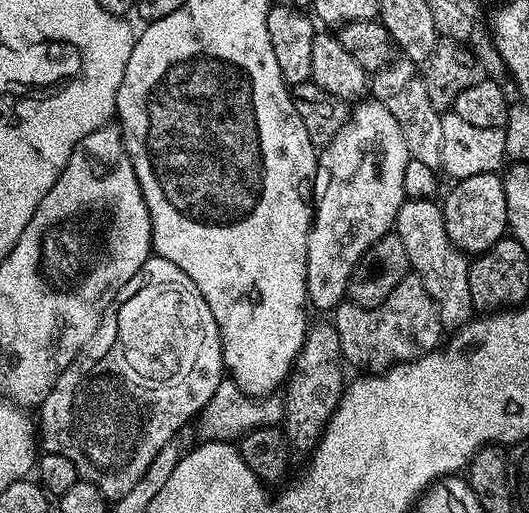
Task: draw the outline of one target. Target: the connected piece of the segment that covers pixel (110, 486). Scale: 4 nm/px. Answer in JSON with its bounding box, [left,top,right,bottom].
[38,256,226,496]

